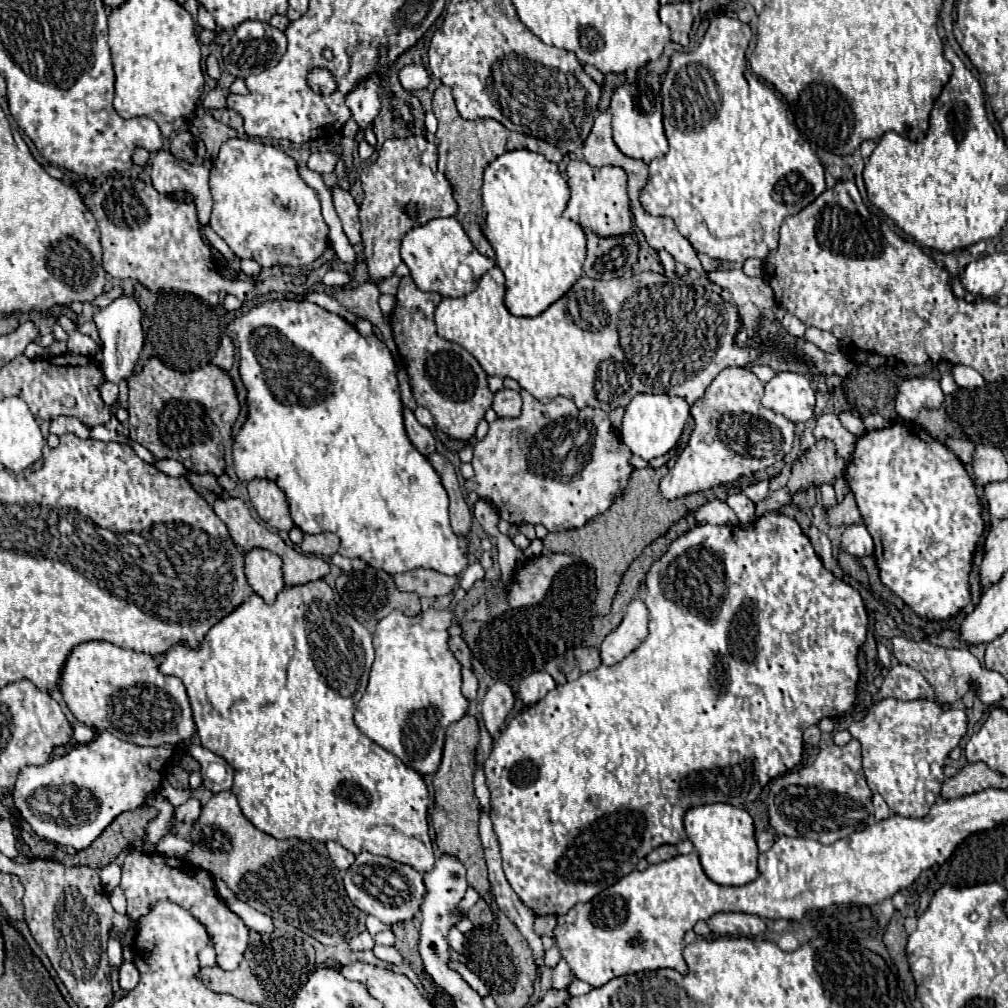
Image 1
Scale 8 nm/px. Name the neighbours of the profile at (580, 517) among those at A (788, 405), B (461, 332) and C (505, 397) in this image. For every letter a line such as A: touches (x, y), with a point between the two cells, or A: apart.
A: apart
B: touches (564, 397)
C: touches (520, 412)

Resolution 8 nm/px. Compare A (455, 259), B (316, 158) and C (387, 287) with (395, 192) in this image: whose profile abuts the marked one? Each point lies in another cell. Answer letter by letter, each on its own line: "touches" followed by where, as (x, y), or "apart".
A: touches (417, 225)
B: apart
C: touches (385, 279)

